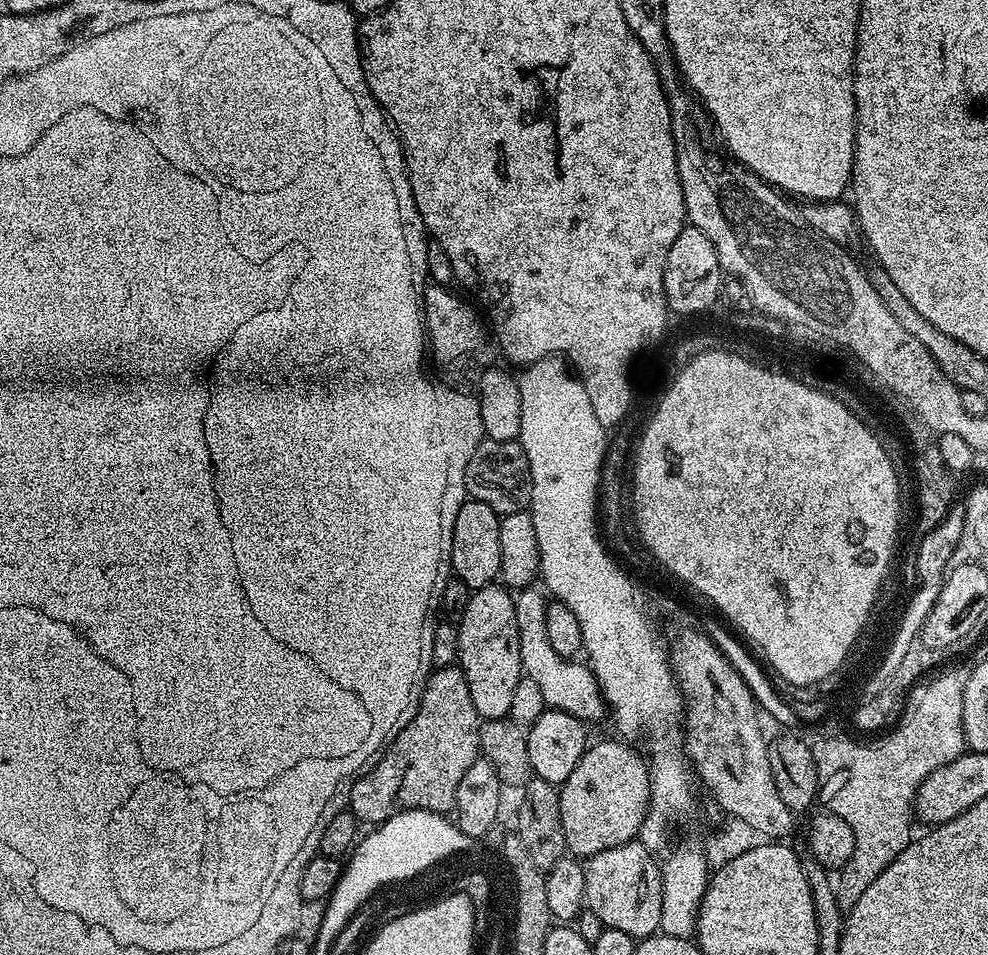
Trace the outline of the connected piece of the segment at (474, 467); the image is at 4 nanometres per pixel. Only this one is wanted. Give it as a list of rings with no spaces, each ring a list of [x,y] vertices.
[[[519,439],[506,442],[481,440],[474,454],[470,454],[464,490],[471,499],[486,502],[486,506],[500,513],[501,517],[525,511],[532,502],[532,475],[530,462]]]

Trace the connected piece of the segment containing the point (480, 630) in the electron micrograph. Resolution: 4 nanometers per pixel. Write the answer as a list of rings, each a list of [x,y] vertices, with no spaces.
[[[496,582],[475,589],[466,602],[466,610],[458,617],[458,627],[458,666],[464,671],[466,686],[470,686],[474,710],[484,720],[505,719],[514,698],[514,686],[518,686],[522,675],[513,593]]]

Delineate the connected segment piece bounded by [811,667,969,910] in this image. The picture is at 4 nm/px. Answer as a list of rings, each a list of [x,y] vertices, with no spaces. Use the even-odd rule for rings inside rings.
[[[967,667],[952,668],[933,680],[925,679],[917,683],[902,704],[904,713],[901,714],[900,721],[893,726],[892,732],[885,731],[880,737],[885,736],[873,744],[855,744],[852,740],[836,736],[833,740],[820,740],[811,745],[820,783],[819,803],[827,811],[842,818],[842,822],[850,826],[856,839],[850,862],[846,862],[846,866],[838,872],[840,885],[836,888],[836,900],[841,904],[841,909],[852,908],[854,902],[862,898],[866,886],[870,886],[870,882],[874,882],[874,878],[878,878],[878,874],[882,874],[882,870],[886,870],[886,866],[890,866],[890,862],[894,862],[894,858],[898,858],[898,854],[902,854],[902,850],[906,850],[906,846],[912,843],[914,831],[912,832],[911,820],[914,820],[916,790],[922,786],[924,779],[934,774],[934,770],[964,755],[966,745],[962,726],[962,698],[966,694],[968,674]]]

